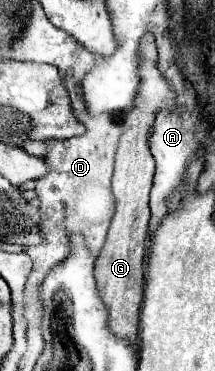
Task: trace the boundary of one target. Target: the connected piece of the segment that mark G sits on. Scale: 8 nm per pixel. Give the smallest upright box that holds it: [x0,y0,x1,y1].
[96,34,174,344]

